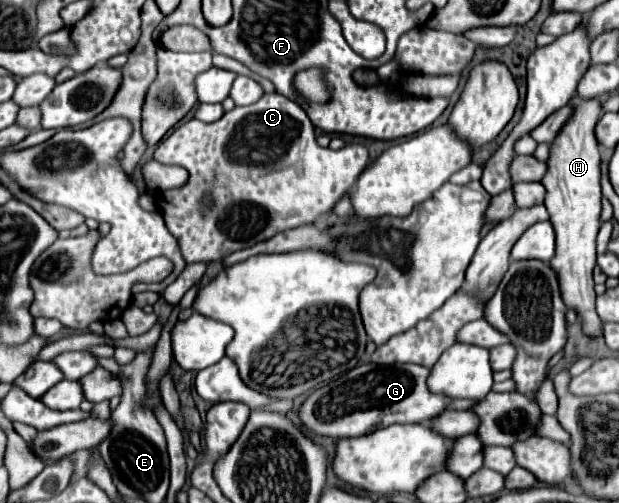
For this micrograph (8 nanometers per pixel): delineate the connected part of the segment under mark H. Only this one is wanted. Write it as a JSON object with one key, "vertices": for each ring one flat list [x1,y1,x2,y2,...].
{"vertices":[[576,96,572,98,574,102,574,116,568,120,566,128,560,130,558,138,554,140,554,152,550,152,548,158,548,172,542,178,542,184,546,188,546,202,544,206,550,212,550,222,556,230,556,254,550,260,550,266,558,272,560,278,560,292,562,300,566,306,574,308,582,316,582,328,588,336,600,336,602,334,602,320,598,318,594,310,594,280,592,280,592,270,596,266,596,234,600,228,600,152,598,152,598,140,594,126,600,118,600,100,578,100]]}

